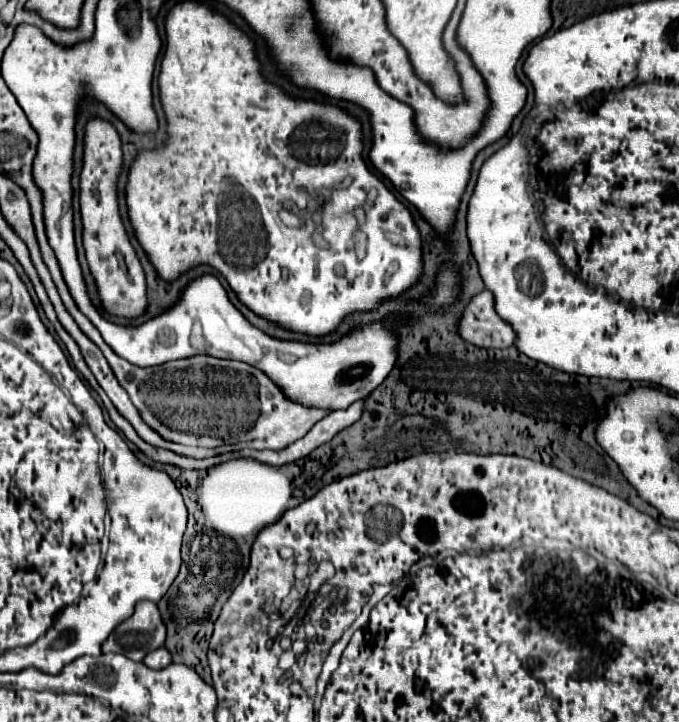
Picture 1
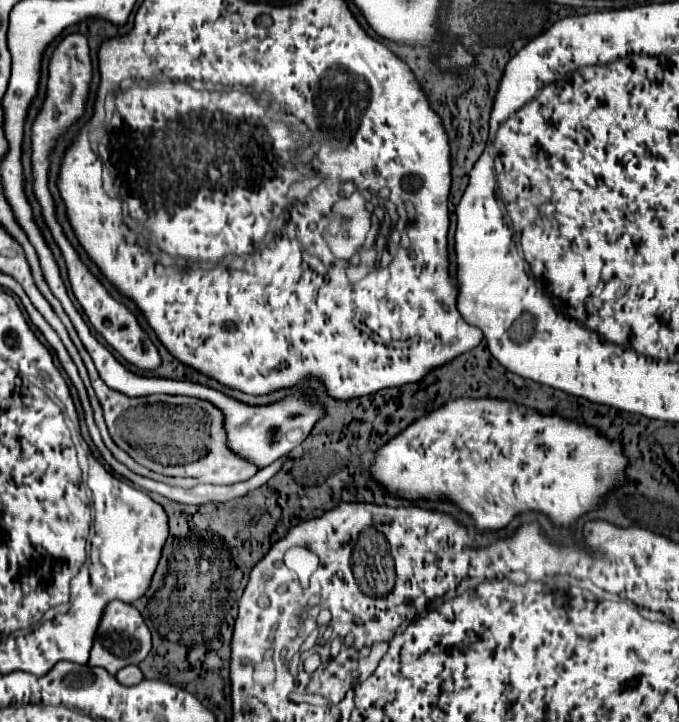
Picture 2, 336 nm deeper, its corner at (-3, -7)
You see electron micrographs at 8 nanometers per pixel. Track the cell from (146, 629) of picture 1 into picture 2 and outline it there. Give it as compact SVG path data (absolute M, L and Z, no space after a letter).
M109 602L105 606L105 612L101 616L101 624L97 626L97 636L91 648L91 658L89 666L101 666L109 674L115 674L117 670L129 666L129 664L139 664L151 650L151 632L145 626L141 614L125 602Z

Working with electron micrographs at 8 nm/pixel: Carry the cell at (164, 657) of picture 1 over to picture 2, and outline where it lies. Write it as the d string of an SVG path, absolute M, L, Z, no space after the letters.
M125 666L125 668L121 668L121 670L115 674L115 678L117 678L121 684L125 684L125 686L135 686L135 684L139 684L139 682L143 680L143 674L141 674L141 670L139 670L137 666Z

